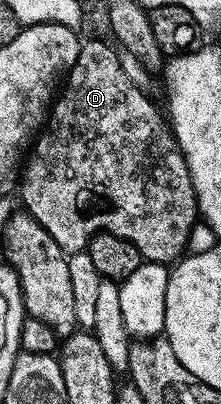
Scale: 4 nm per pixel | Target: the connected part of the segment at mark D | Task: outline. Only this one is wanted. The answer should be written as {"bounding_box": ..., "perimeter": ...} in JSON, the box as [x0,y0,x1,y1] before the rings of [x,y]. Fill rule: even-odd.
{"bounding_box":[18,39,198,266],"perimeter":[[[88,39],[81,43],[78,58],[23,165],[18,193],[23,211],[49,232],[65,254],[85,251],[94,237],[107,234],[130,242],[145,261],[168,266],[185,255],[196,220],[198,224],[194,182],[165,113],[152,105],[141,85],[126,78],[121,53],[109,44]]]}

